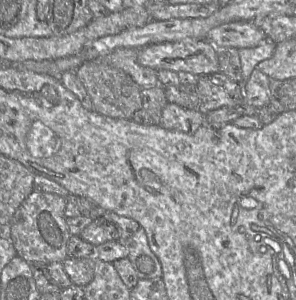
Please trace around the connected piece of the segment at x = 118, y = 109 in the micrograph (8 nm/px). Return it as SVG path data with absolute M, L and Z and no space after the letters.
M91 60L84 62L74 72L90 96L95 112L116 119L131 119L142 108L141 88L124 71L102 60Z

